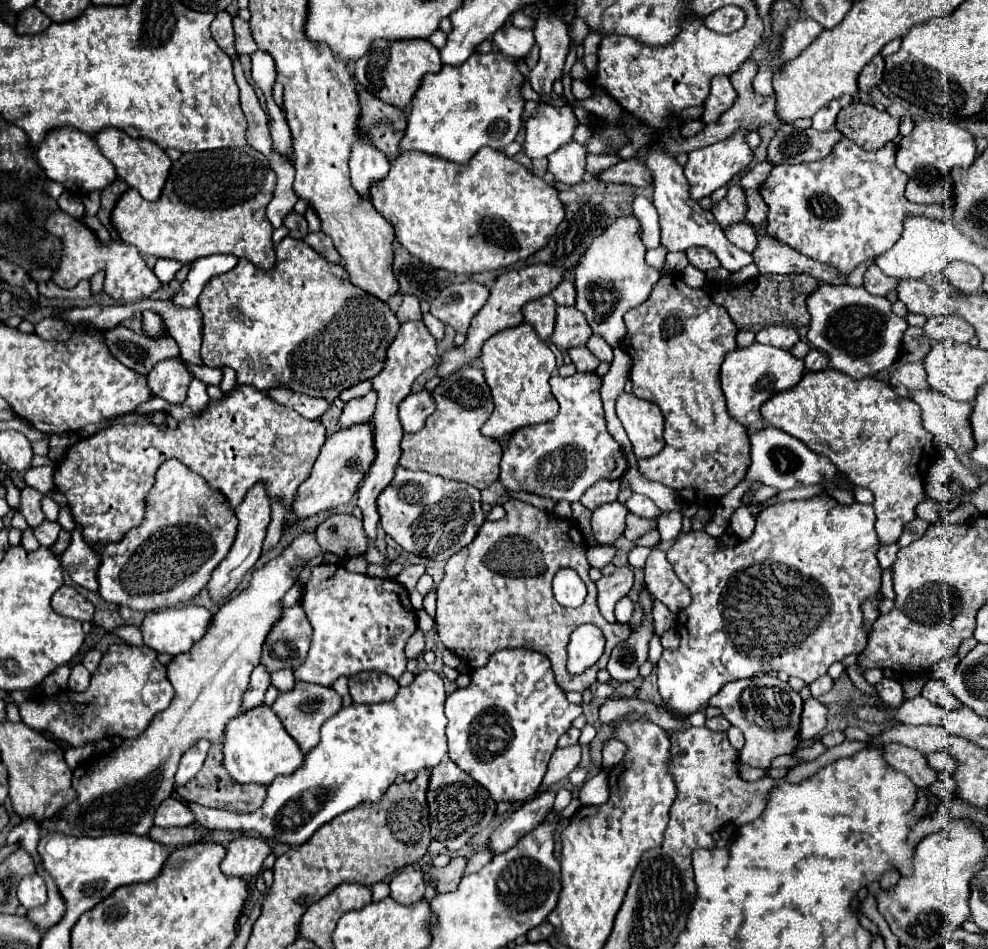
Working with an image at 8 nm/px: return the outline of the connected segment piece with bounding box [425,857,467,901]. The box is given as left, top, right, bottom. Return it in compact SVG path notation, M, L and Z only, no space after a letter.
M457 857L457 859L451 859L449 865L443 867L443 869L425 867L425 885L427 885L425 899L429 901L429 899L433 899L433 897L439 895L439 893L455 891L455 887L457 887L459 881L461 881L465 863L467 863L467 859Z

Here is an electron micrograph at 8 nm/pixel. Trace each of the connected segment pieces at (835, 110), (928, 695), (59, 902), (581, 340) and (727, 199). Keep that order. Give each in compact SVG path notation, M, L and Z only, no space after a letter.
M831 101L827 107L819 109L815 115L813 115L813 129L817 131L827 131L827 129L833 129L835 127L835 121L837 121L837 115L841 111L841 105L839 101Z
M929 679L929 681L925 683L921 695L923 695L925 699L929 699L931 703L937 703L937 705L949 709L949 711L961 707L959 699L955 699L955 695L951 695L951 693L947 691L947 687L945 687L945 683L943 683L941 679Z
M41 873L49 887L49 901L43 907L31 909L25 913L25 917L39 927L39 931L47 931L51 925L55 925L63 915L63 899L59 899L59 893L55 891L55 883L51 883L51 877L47 873Z
M557 307L557 321L555 331L549 337L549 343L571 349L585 345L591 337L591 327L587 327L583 315L575 307Z
M739 185L729 187L727 195L711 207L711 213L715 215L721 229L731 227L735 221L745 221L745 211L747 211L745 191Z

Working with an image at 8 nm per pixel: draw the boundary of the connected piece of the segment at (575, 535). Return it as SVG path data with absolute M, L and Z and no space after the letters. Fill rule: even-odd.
M517 499L503 503L507 515L501 521L485 521L471 547L455 553L445 567L445 579L437 587L437 631L441 643L455 651L471 669L487 665L489 657L499 649L535 649L549 657L557 685L569 693L583 693L597 683L597 673L607 667L611 651L631 637L631 627L623 623L607 623L597 609L595 583L589 579L589 563L585 559L585 541L575 521L559 519ZM571 567L583 573L587 599L577 609L559 605L553 597L553 577L559 569ZM593 623L601 627L607 639L607 653L583 675L571 677L565 671L569 635L581 625Z

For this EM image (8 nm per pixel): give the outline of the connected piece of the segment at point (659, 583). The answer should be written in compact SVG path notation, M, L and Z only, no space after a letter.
M657 545L651 547L651 553L647 557L645 583L649 593L659 599L671 613L679 613L687 607L687 603L691 603L689 589L673 571L671 563L667 561L667 553Z

